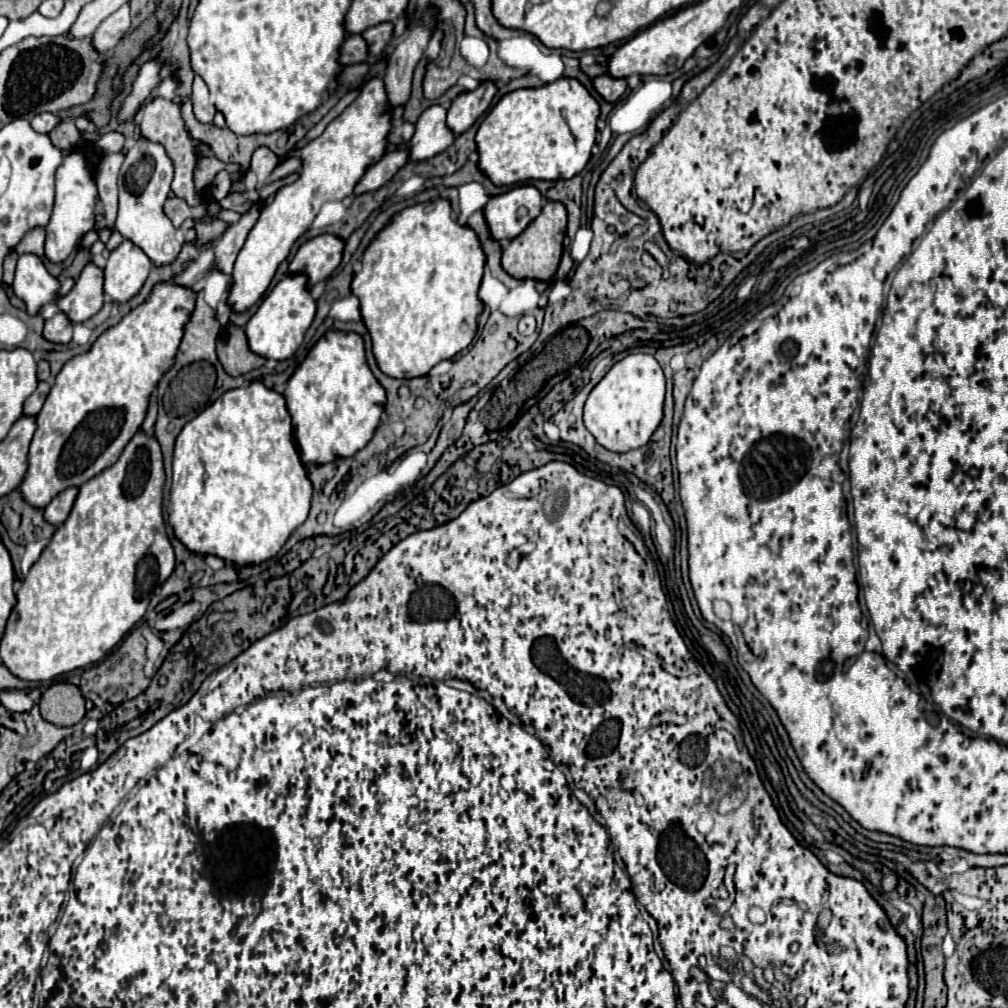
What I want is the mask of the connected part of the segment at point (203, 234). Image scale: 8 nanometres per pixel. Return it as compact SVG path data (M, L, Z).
M194 220L196 230L196 246L204 246L216 238L220 238L226 232L228 224L224 220L210 220L210 222L198 222Z

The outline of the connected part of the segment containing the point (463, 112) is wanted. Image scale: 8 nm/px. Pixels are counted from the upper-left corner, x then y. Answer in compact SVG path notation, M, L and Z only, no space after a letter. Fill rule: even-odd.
M482 82L476 90L456 96L452 100L452 106L448 108L446 126L456 136L464 134L488 110L494 94L496 94L494 82Z

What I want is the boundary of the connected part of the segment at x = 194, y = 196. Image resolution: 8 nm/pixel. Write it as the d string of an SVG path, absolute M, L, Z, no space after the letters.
M156 98L156 102L152 102L152 106L144 106L144 110L140 110L140 134L146 140L158 142L158 144L162 144L166 148L166 152L168 152L172 164L174 164L174 180L172 180L172 186L170 186L172 192L178 198L186 200L190 208L204 204L208 208L208 216L216 218L218 212L220 212L220 204L214 200L210 190L196 192L196 188L194 188L194 166L196 166L196 160L202 156L202 146L200 146L200 142L190 138L184 124L172 124L170 126L170 100Z

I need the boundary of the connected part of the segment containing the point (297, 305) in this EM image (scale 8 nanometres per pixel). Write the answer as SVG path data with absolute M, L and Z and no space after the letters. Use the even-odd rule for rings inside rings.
M290 274L282 278L272 292L262 300L256 314L246 324L246 338L248 346L254 354L262 358L274 358L274 360L288 360L294 356L298 346L304 340L306 330L310 328L316 314L316 302L312 300L308 288L306 288L306 276L304 274Z

